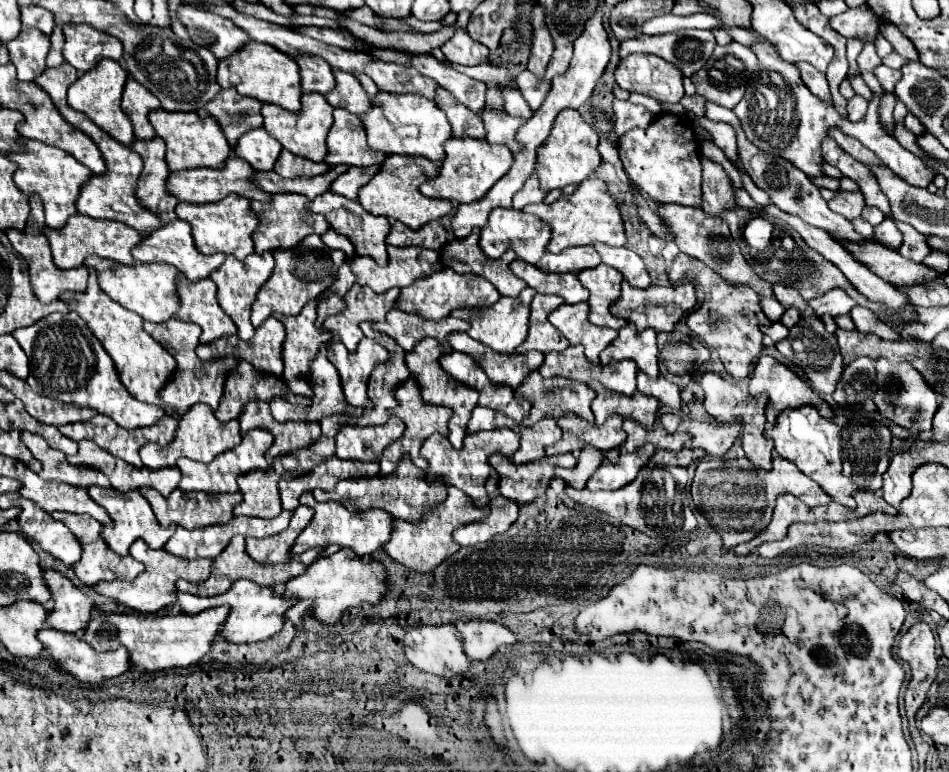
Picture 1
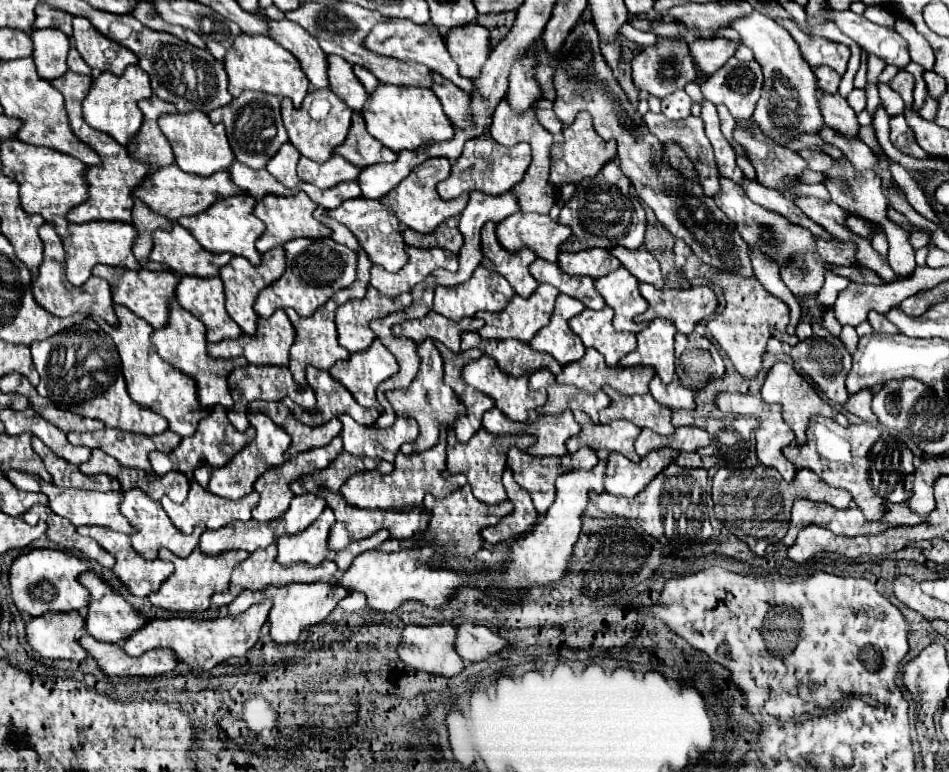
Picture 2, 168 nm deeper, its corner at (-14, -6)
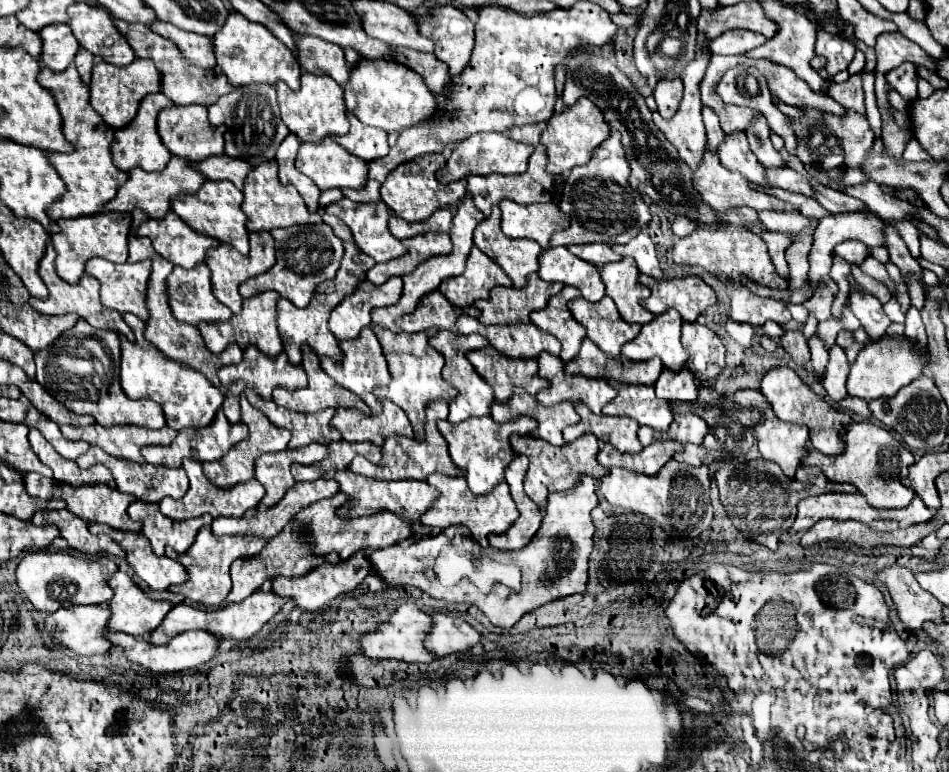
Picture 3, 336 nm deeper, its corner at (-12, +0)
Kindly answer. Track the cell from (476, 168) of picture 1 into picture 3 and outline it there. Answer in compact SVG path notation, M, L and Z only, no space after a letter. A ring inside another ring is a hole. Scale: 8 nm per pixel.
M474 134L472 138L466 138L464 142L458 142L454 146L446 166L436 172L436 180L442 184L450 184L450 182L466 178L468 174L480 174L480 176L522 174L528 168L528 158L532 152L534 152L532 146L516 142L504 134ZM506 170L518 170L518 172L506 172Z

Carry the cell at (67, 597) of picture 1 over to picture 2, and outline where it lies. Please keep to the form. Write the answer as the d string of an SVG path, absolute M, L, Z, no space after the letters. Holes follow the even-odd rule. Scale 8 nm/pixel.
M84 572L78 582L90 592L86 632L98 642L124 640L124 636L146 624L146 618L140 616L108 584L104 584L98 574Z

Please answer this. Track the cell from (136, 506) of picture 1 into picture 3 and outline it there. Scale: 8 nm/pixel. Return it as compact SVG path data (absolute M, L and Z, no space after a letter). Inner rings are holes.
M140 500L130 504L128 514L132 520L144 522L142 534L150 540L152 550L158 556L164 556L166 546L172 546L178 554L184 554L196 540L200 526L212 522L210 514L192 518L192 520L184 520L184 522L176 522L176 520L160 514L158 504L148 504L148 502L140 502Z

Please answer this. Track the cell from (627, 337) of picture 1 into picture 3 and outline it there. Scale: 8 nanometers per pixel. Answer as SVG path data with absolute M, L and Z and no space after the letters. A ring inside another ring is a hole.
M670 308L668 312L658 314L652 322L642 326L640 334L632 342L622 348L622 356L632 360L648 360L658 356L666 368L678 372L688 360L688 352L680 342L680 326L680 312Z

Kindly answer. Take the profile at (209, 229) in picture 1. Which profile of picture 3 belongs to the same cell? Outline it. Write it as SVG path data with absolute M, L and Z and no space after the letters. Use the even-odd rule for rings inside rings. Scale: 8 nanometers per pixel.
M204 180L196 194L178 194L170 202L172 210L196 232L208 234L220 242L234 246L240 254L248 254L248 230L246 218L240 210L242 206L242 192L228 180Z

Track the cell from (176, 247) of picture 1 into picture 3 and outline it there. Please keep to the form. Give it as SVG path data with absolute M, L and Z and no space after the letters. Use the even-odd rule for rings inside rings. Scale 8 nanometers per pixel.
M172 210L160 220L142 222L136 234L150 238L154 250L160 256L182 268L192 268L204 262L206 252L220 244L216 242L216 238L196 234L196 230L192 230L186 222L182 222L182 218L172 214Z

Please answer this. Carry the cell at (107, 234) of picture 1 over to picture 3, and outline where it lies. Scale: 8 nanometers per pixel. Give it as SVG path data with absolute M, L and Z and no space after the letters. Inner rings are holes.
M98 212L74 220L58 220L56 224L60 226L60 232L52 234L52 244L56 250L56 274L68 284L76 284L80 280L84 264L92 256L100 256L116 264L124 264L128 260L128 236L130 236L128 214Z

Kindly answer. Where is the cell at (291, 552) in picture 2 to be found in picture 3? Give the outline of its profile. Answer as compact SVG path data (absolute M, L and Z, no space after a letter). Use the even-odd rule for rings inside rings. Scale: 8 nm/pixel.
M338 492L332 498L320 500L304 510L300 510L300 514L296 514L296 520L304 522L306 528L310 530L310 536L316 544L316 550L320 550L320 554L330 554L336 552L342 560L352 558L352 554L356 554L356 550L360 548L384 548L384 546L392 546L400 540L412 538L412 526L408 520L404 520L402 516L398 516L396 512L376 512L372 516L362 516L362 518L348 518L348 516L338 516L338 508L343 506L345 501L349 501L349 497L342 492Z

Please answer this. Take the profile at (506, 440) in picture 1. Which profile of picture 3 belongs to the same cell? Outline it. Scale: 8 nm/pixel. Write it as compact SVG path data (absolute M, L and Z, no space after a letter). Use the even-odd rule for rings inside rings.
M482 416L482 418L470 418L460 424L452 424L452 422L444 420L444 422L438 422L436 426L438 426L440 434L444 436L444 440L448 442L454 464L466 472L470 490L474 494L486 494L488 490L492 490L492 486L496 486L496 484L500 484L500 480L504 480L504 468L514 458L514 450L510 446L510 436L514 432L522 434L522 436L530 434L536 430L538 422L532 416L518 416L514 422L498 424L492 420L492 416Z

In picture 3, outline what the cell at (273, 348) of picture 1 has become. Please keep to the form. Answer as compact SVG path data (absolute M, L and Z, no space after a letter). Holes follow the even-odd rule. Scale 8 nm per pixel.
M274 290L268 292L260 292L252 298L244 298L242 302L242 310L238 314L232 314L222 322L200 322L198 328L202 332L202 338L208 346L208 350L212 350L214 354L220 354L230 342L236 342L240 348L246 348L250 344L258 346L264 354L268 356L278 356L282 352L282 342L276 330L276 302L278 302L278 294Z

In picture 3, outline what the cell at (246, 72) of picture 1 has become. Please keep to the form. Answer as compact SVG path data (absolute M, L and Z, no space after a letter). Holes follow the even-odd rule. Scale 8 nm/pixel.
M230 12L224 26L212 38L212 48L218 60L218 68L228 76L232 86L244 86L252 82L268 82L274 84L278 80L286 82L292 90L300 88L300 66L288 46L278 42L270 30L260 26L258 22L246 20L238 12Z

